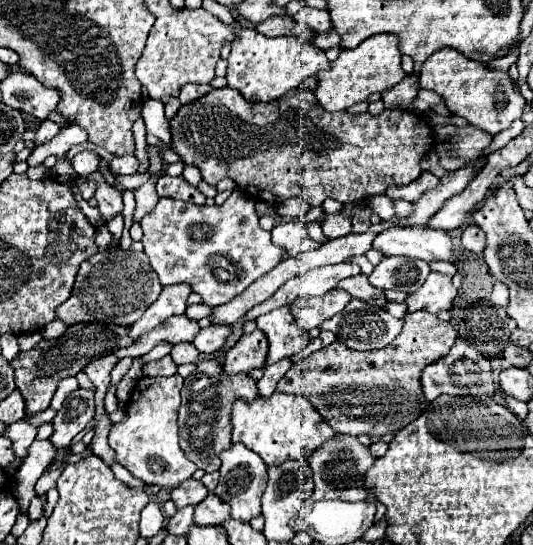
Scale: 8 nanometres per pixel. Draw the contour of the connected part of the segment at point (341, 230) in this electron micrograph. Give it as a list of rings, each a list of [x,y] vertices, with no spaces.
[[[337,214],[337,216],[325,216],[319,226],[321,226],[323,234],[329,240],[339,238],[339,236],[347,236],[351,232],[351,220],[345,218],[345,216],[341,216],[341,214]]]

